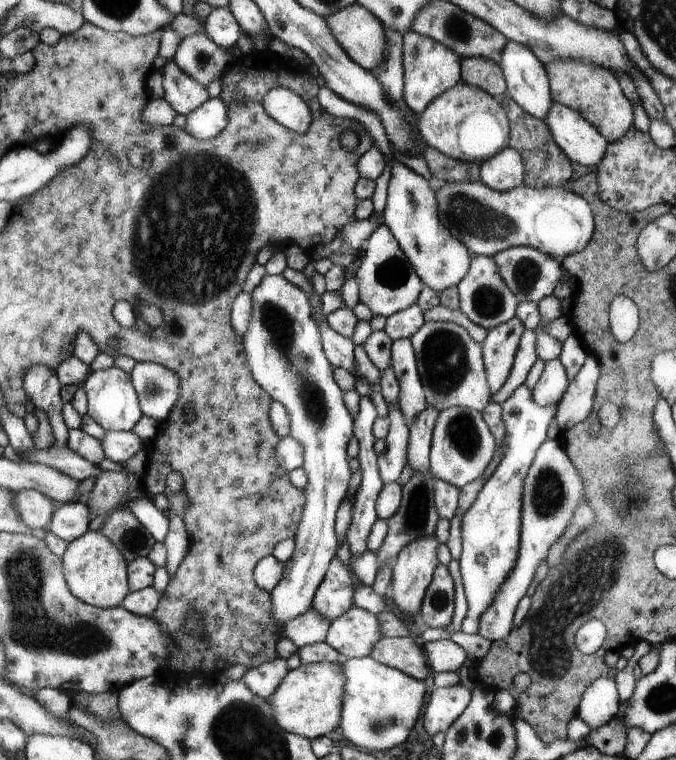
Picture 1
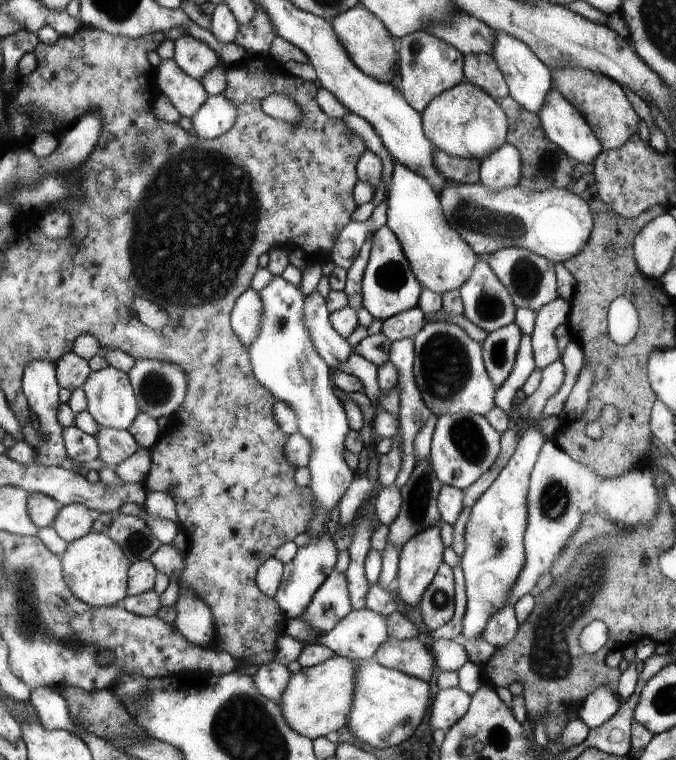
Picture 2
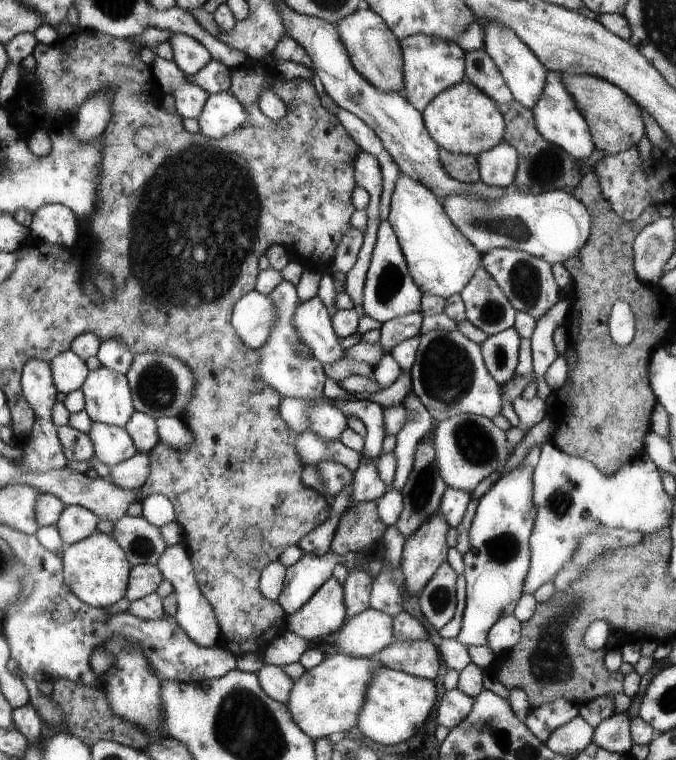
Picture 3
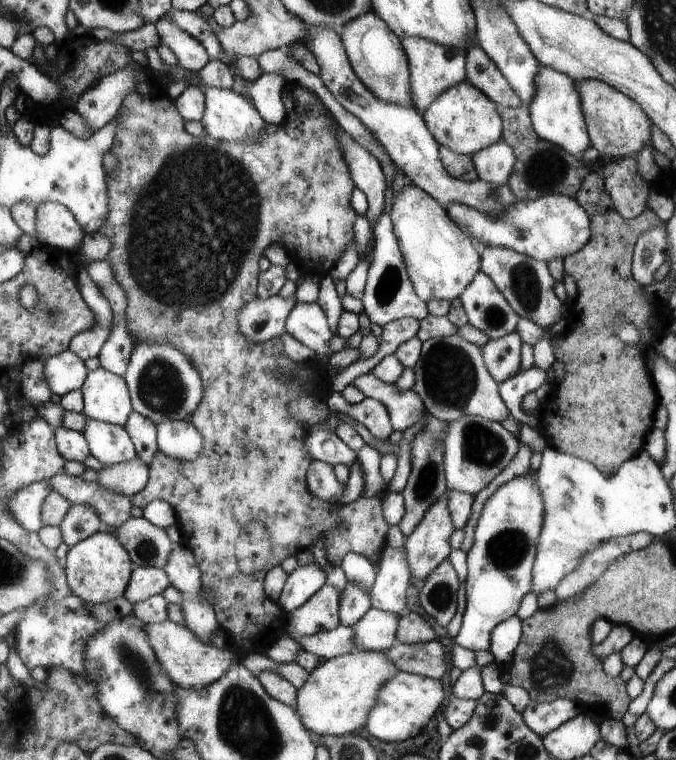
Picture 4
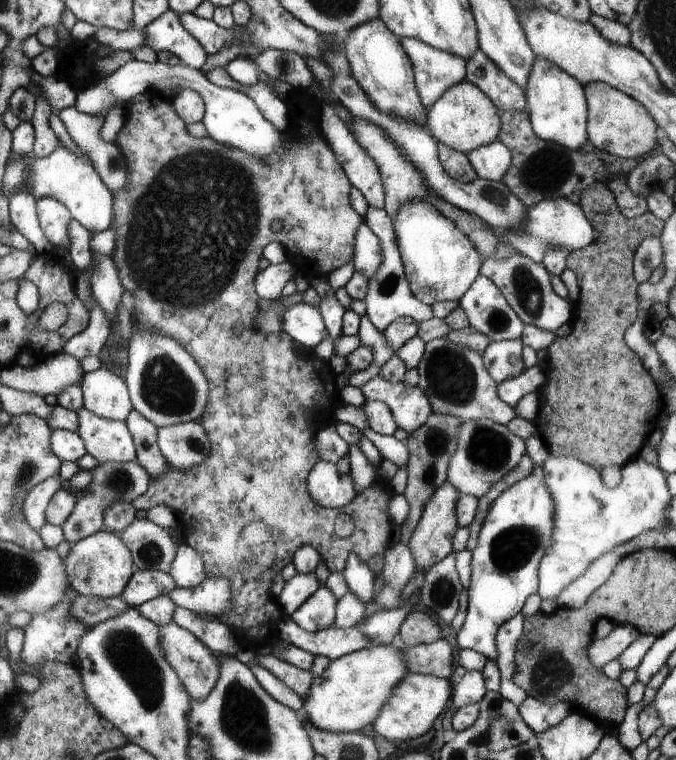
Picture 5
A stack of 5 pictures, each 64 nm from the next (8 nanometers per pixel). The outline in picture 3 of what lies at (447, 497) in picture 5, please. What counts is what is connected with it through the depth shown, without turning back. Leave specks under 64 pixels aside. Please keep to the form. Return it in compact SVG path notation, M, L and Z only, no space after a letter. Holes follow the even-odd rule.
M435 510L409 538L405 538L403 544L403 554L401 554L401 570L403 570L403 582L401 586L409 592L409 596L419 596L419 592L425 588L425 584L433 578L435 570L447 560L447 530L451 526L447 526L445 518L441 516L439 510Z

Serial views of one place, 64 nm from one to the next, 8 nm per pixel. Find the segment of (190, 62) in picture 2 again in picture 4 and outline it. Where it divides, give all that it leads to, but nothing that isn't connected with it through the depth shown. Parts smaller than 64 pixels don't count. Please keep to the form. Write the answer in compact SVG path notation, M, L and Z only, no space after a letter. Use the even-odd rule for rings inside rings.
M171 14L161 16L153 26L155 38L159 38L155 40L157 46L171 48L171 52L177 58L177 66L185 68L187 72L199 72L211 60L205 48L171 20Z

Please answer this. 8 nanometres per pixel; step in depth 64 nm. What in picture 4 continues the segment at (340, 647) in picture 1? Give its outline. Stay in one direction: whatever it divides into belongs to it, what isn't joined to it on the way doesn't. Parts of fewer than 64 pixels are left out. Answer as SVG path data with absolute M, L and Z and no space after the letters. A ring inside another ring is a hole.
M369 608L357 620L357 624L351 626L355 648L367 652L387 652L395 644L399 618L401 614L379 612L375 608Z

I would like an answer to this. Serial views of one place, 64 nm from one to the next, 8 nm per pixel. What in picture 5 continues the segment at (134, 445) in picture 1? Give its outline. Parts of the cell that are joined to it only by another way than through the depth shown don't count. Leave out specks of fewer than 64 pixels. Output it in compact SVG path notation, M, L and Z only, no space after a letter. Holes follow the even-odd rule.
M87 408L77 412L77 420L75 432L81 436L87 454L91 454L99 464L137 460L137 446L125 422L95 416L93 412L87 412Z

